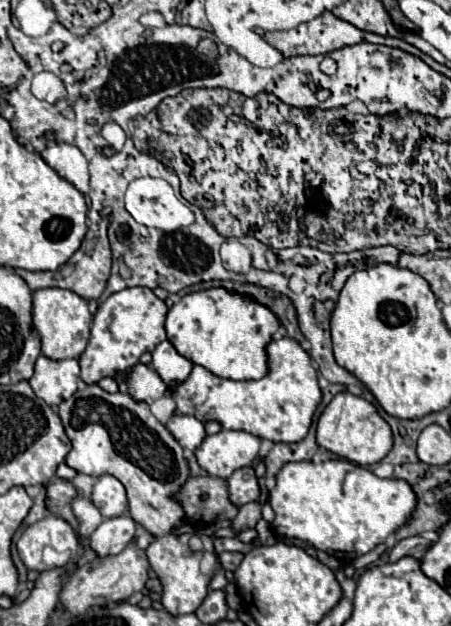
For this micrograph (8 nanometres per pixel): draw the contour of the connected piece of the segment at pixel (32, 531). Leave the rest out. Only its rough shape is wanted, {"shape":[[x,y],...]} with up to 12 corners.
{"shape":[[60,516],[28,526],[18,554],[28,570],[44,572],[44,546],[76,556],[74,528]]}

